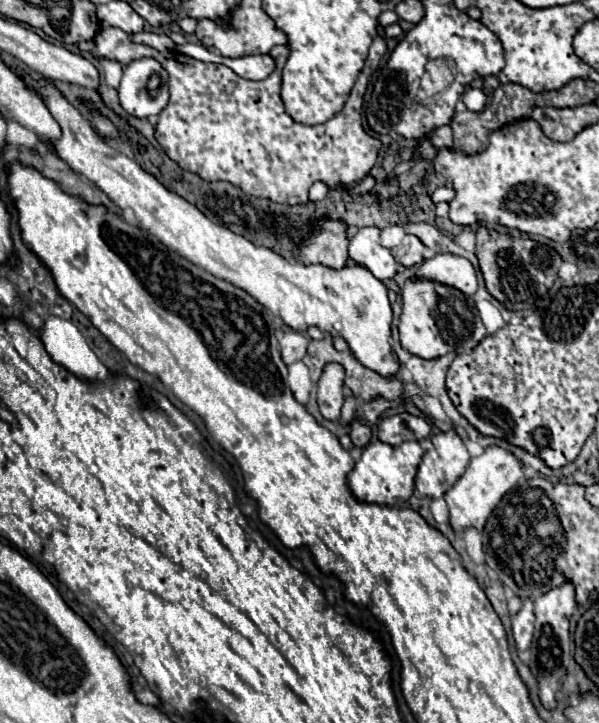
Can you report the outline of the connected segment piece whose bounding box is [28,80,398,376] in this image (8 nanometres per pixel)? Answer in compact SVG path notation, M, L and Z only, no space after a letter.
M28 82L34 90L38 90L38 94L44 98L50 114L56 118L56 122L62 128L62 138L54 144L54 150L58 154L60 160L64 160L76 174L86 176L90 182L94 182L102 192L106 192L120 208L130 208L138 220L138 226L142 230L146 230L148 234L156 236L164 246L172 248L174 252L178 252L180 256L184 256L186 260L190 260L192 264L212 272L216 278L222 278L242 290L246 290L252 298L256 298L264 308L268 308L272 314L280 316L284 320L286 326L304 332L308 326L318 326L322 332L330 332L332 336L342 336L348 344L350 350L354 352L354 356L366 366L376 370L380 376L392 376L398 370L398 360L392 354L392 346L390 346L390 322L392 322L392 308L390 308L390 300L388 300L388 288L372 276L372 272L368 272L368 268L358 266L358 264L350 264L342 270L332 270L320 264L298 264L298 262L288 262L284 260L280 254L262 248L262 246L254 246L252 242L248 242L246 238L234 234L232 230L218 226L214 222L210 222L196 206L192 206L190 202L186 202L182 196L166 190L152 174L144 172L132 158L128 158L126 154L122 154L118 148L110 146L108 142L104 142L92 128L92 124L48 82Z

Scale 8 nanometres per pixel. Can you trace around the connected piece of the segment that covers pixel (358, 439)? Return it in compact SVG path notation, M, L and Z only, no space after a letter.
M354 420L354 426L350 430L350 438L352 438L354 448L362 450L370 442L370 438L372 438L372 428L368 424L364 424L364 422Z

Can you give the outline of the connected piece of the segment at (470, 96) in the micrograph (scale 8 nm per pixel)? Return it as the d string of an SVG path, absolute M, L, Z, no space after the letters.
M472 88L468 90L464 96L462 96L464 104L468 110L472 112L480 112L484 106L486 106L486 94L480 90L480 88Z

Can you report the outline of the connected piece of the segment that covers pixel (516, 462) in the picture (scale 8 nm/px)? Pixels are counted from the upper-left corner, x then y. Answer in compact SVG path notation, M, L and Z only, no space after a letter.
M488 446L484 448L484 454L470 460L466 472L458 478L458 482L444 494L444 500L450 508L450 526L460 532L464 528L478 528L482 530L488 516L496 508L496 504L502 500L502 496L524 476L524 464L516 454L512 454L506 448L500 446Z

